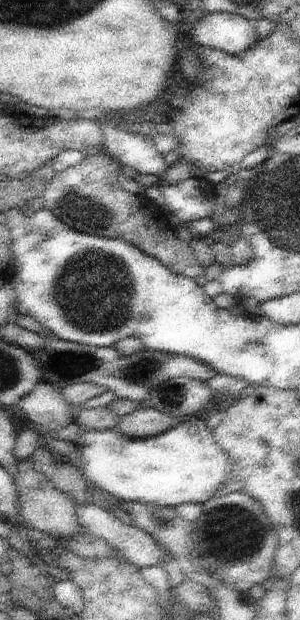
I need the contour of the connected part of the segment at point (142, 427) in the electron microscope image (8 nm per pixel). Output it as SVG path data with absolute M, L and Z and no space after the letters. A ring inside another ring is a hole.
M143 407L124 416L116 426L118 431L135 438L149 438L172 429L181 419L153 407Z

